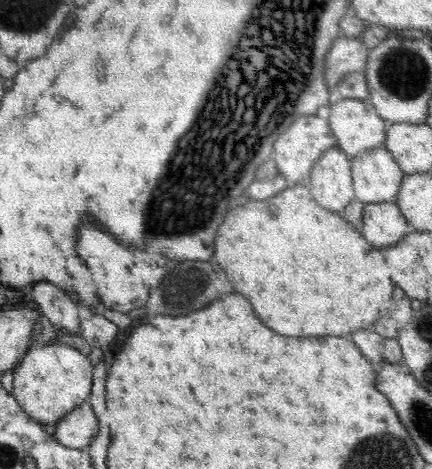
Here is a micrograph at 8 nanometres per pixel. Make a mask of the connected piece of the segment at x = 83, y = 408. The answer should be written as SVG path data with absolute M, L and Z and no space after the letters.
M88 401L82 403L56 424L53 437L60 444L68 448L88 450L88 444L92 442L92 434L98 428L98 420L88 404Z

